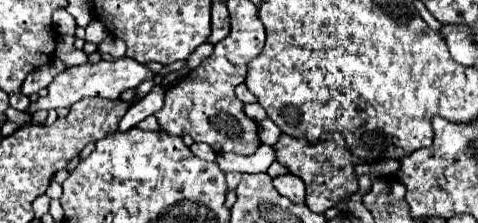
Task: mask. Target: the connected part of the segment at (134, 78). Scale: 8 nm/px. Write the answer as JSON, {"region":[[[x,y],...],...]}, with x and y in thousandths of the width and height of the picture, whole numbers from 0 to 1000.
{"region":[[[270,256],[241,265],[241,274],[215,274],[211,265],[207,283],[178,283],[178,291],[161,291],[161,300],[140,300],[140,318],[123,327],[111,354],[111,372],[103,381],[103,426],[69,453],[52,507],[73,507],[82,489],[103,498],[103,489],[119,489],[119,480],[149,480],[157,453],[165,453],[174,435],[245,444],[257,408],[282,399],[291,372],[299,372],[308,354],[320,354],[320,327],[303,291],[295,291]]]}

